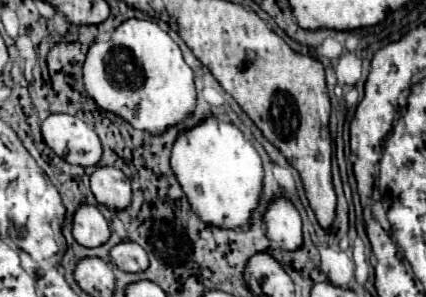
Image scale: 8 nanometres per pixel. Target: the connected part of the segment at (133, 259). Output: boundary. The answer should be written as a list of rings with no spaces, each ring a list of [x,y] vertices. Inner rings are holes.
[[[123,241],[111,249],[111,261],[121,269],[129,273],[139,273],[149,267],[149,257],[143,247],[131,241]]]

